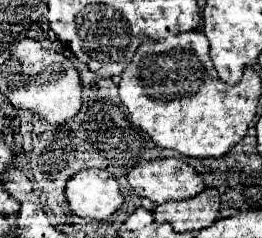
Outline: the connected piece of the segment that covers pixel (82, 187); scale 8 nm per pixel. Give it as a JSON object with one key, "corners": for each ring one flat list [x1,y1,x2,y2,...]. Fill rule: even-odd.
{"corners":[[100,168,74,174,66,184,66,198,72,214,100,222,106,222,124,202,116,178]]}

